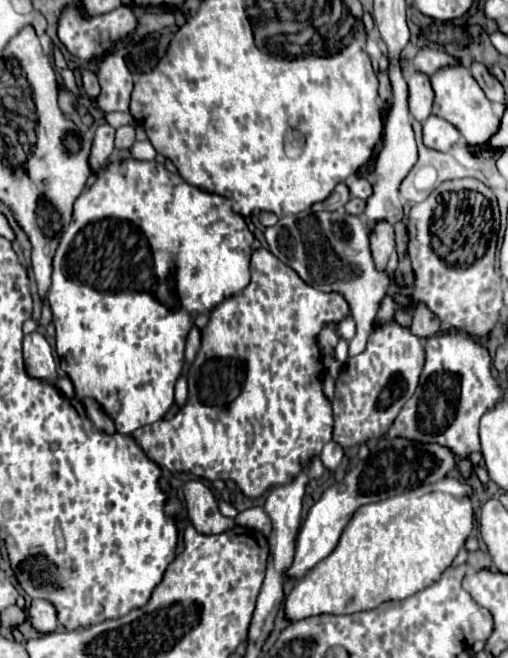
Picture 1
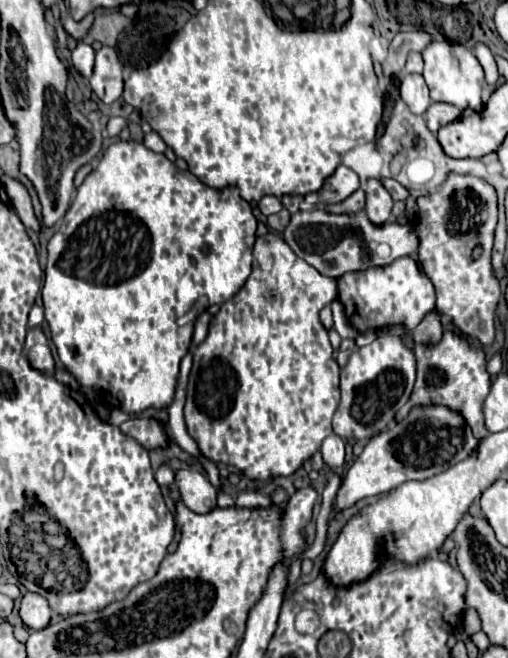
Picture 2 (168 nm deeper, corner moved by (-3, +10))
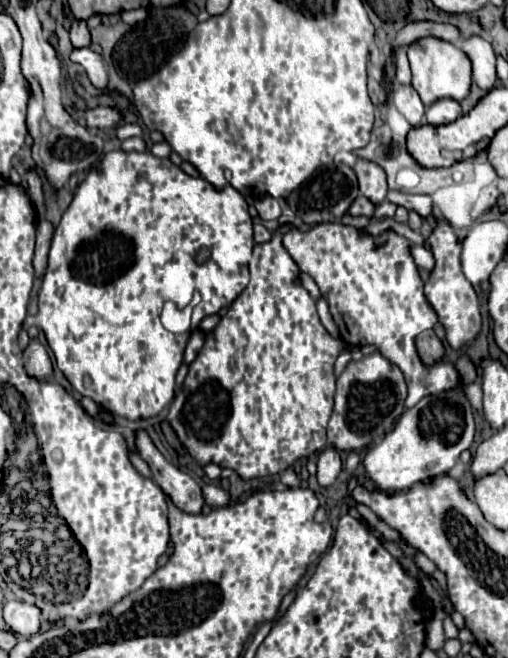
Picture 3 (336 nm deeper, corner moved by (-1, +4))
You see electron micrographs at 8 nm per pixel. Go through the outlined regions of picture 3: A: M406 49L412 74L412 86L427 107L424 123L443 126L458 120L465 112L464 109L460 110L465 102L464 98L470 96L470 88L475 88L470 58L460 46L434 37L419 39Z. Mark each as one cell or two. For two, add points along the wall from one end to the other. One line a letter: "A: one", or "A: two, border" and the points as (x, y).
A: two, border (462, 104), (454, 99), (445, 97), (434, 101), (427, 107)

